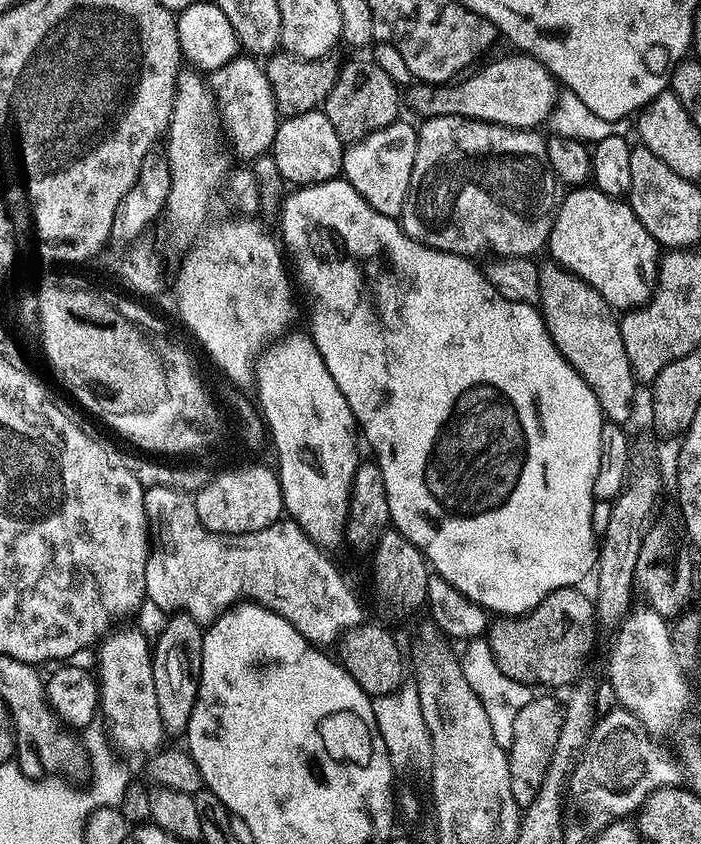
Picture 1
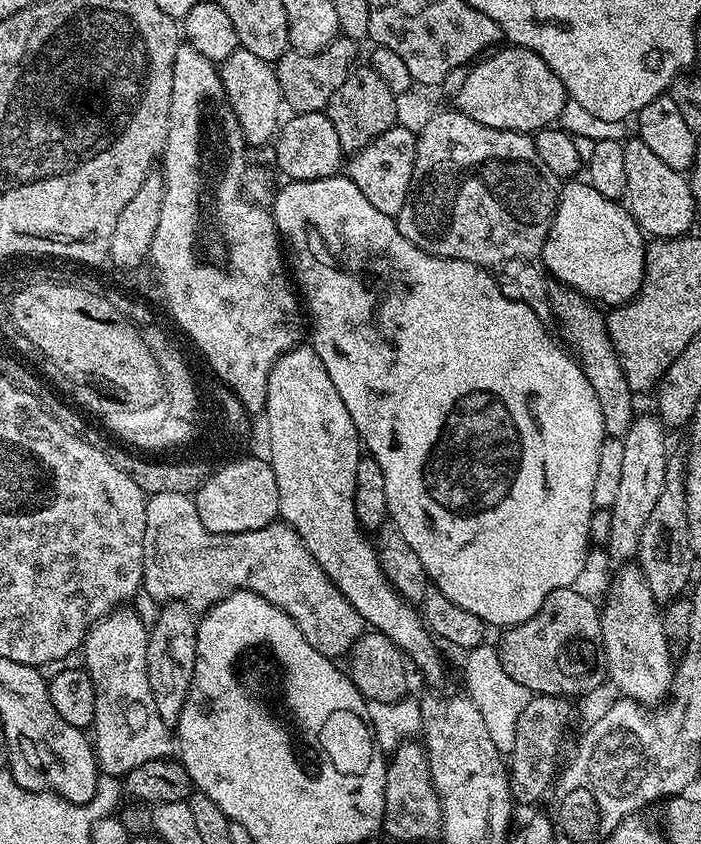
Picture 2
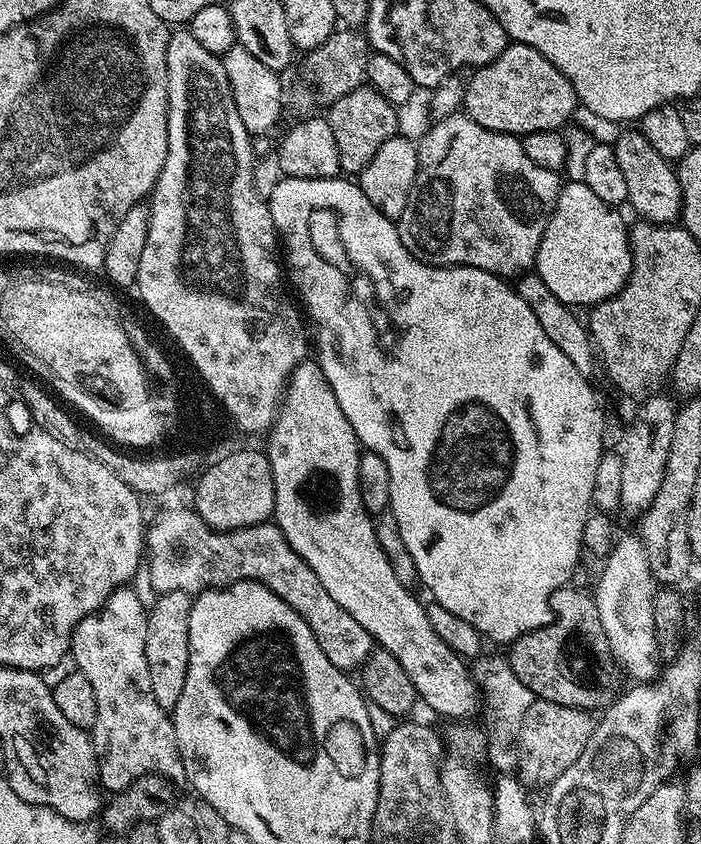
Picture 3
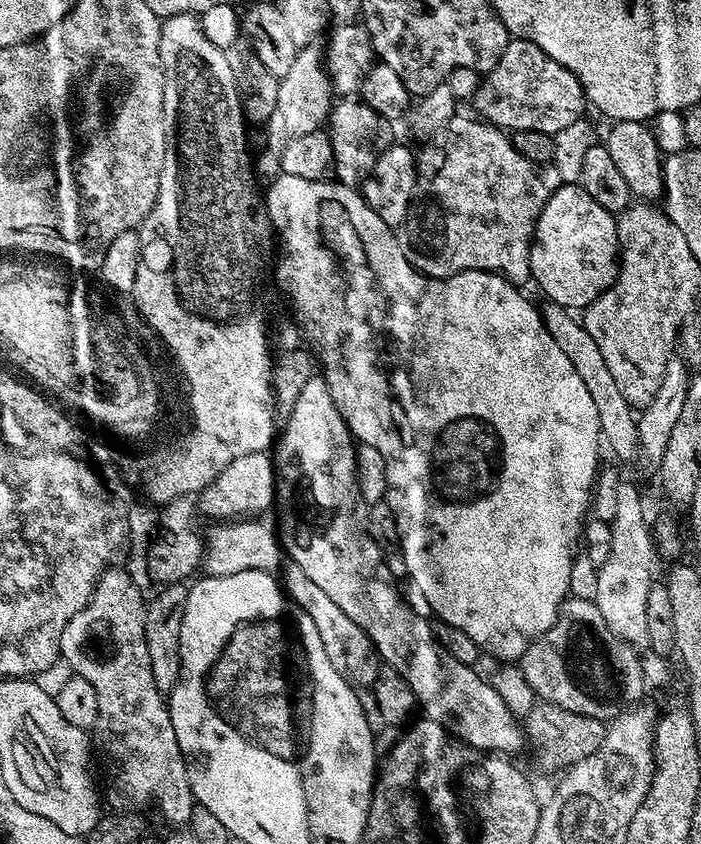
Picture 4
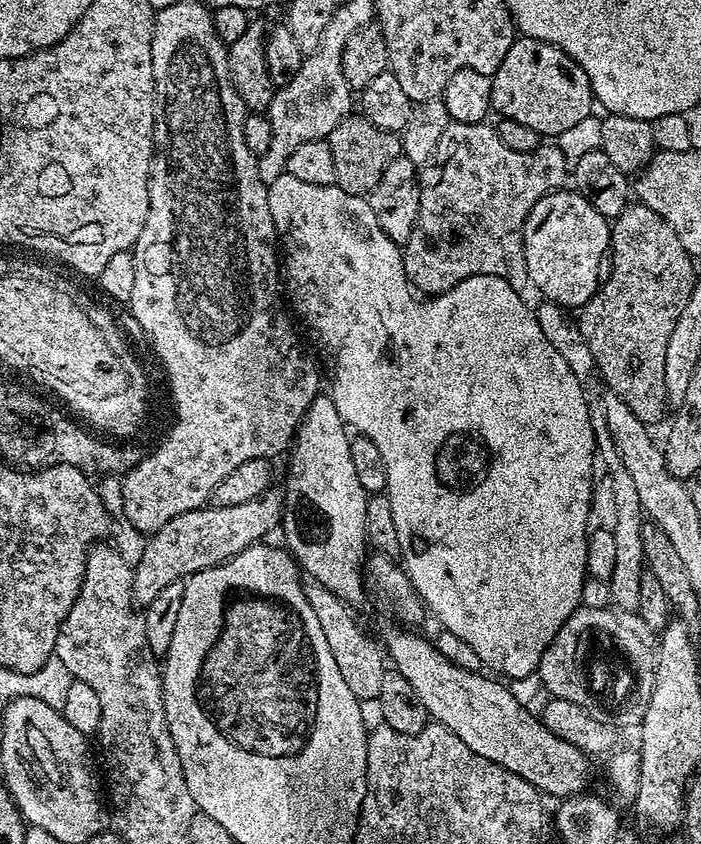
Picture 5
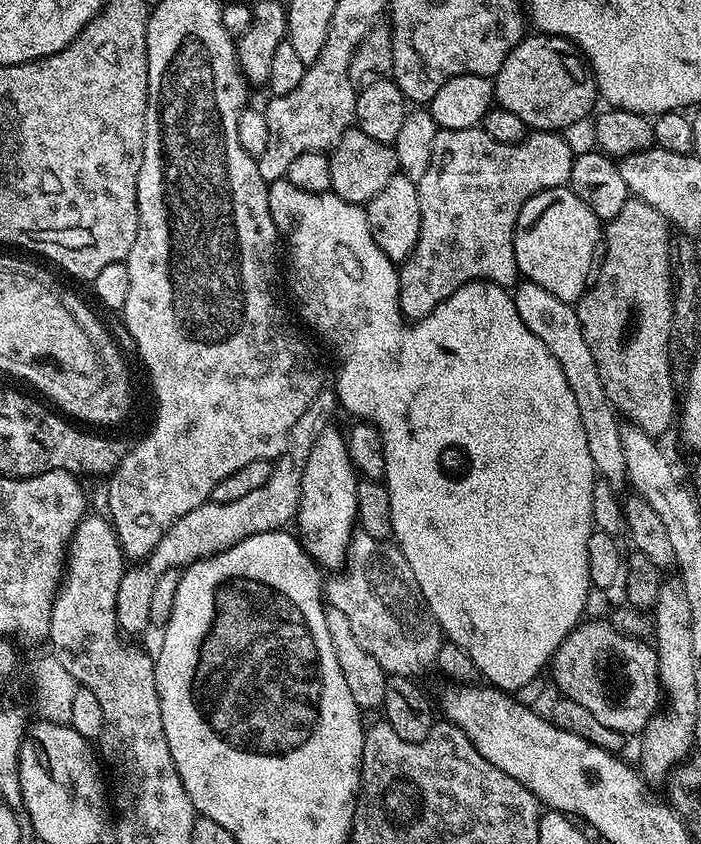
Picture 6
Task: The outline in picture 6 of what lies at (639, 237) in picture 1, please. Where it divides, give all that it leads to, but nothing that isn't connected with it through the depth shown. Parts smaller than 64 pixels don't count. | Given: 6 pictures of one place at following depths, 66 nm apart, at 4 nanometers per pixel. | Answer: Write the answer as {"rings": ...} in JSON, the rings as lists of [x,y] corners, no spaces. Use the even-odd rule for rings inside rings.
{"rings":[[[571,187],[547,188],[544,192],[534,194],[522,206],[516,223],[514,234],[514,258],[518,262],[520,276],[525,281],[542,286],[542,290],[550,290],[554,298],[575,305],[584,295],[598,260],[598,249],[602,244],[602,221],[574,194]]]}

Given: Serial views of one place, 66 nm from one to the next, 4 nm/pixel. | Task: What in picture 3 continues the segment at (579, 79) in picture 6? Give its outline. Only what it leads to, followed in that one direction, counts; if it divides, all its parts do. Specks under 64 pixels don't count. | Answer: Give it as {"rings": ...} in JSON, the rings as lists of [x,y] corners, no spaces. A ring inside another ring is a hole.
{"rings":[[[515,42],[509,43],[498,58],[488,64],[477,67],[472,77],[468,76],[464,89],[463,111],[474,122],[495,132],[510,132],[521,138],[529,132],[550,130],[555,132],[563,129],[563,124],[573,119],[578,107],[576,91],[572,83],[566,79],[552,63],[536,48]]]}

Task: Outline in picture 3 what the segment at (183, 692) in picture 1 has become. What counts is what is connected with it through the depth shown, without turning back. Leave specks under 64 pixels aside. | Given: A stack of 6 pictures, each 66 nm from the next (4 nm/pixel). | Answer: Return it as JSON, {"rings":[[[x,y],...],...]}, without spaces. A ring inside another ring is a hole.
{"rings":[[[182,590],[161,592],[154,606],[147,609],[146,666],[150,670],[150,690],[154,690],[154,698],[158,706],[162,706],[165,710],[178,706],[178,698],[182,698],[182,686],[186,686],[186,670],[190,662],[190,610],[193,599],[193,593]]]}

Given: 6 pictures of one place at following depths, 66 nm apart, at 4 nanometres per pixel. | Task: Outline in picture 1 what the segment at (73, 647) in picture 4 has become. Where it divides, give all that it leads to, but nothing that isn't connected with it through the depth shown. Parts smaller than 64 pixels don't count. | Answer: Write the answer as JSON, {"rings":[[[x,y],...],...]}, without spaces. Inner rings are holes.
{"rings":[[[116,630],[105,636],[98,648],[102,714],[108,718],[107,731],[117,749],[152,754],[165,743],[166,733],[162,726],[162,714],[158,714],[158,690],[154,690],[150,640],[137,630],[120,631],[124,630]]]}

